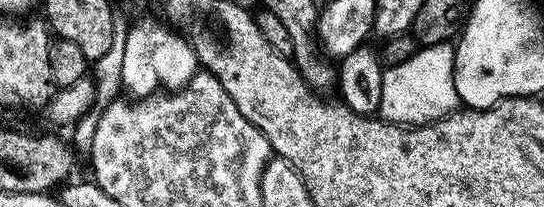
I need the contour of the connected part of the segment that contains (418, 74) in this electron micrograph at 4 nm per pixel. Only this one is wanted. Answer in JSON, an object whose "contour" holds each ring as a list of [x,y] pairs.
{"contour":[[[451,42],[439,43],[433,47],[420,47],[405,63],[396,67],[400,80],[396,83],[396,103],[381,103],[379,118],[401,125],[423,125],[447,119],[457,110],[460,98],[456,92],[455,50]]]}

